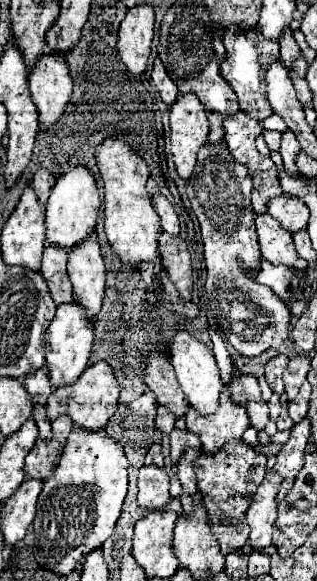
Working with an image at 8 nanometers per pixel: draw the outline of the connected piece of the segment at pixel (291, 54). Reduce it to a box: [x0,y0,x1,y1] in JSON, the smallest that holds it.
[279,28,301,68]

